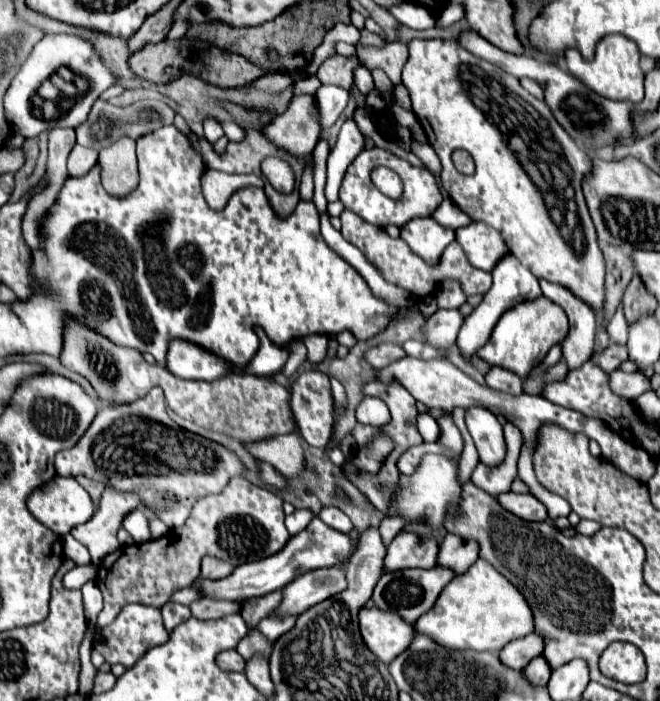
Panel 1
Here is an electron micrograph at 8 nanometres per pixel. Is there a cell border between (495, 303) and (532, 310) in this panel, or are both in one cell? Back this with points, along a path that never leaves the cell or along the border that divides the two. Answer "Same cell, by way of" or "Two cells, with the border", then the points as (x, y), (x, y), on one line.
Two cells, with the border (476, 356), (478, 349), (488, 342), (492, 329), (496, 326), (498, 319), (508, 309), (515, 307), (518, 303), (533, 301), (543, 296)

